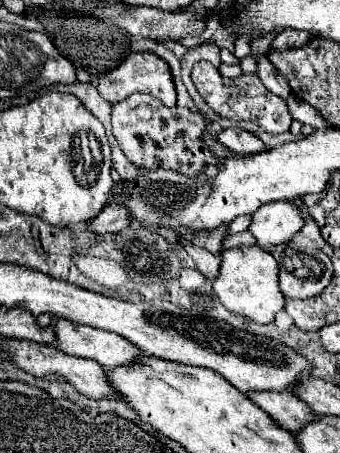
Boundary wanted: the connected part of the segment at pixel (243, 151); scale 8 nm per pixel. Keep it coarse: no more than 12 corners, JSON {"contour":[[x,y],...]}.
{"contour":[[242,128],[222,130],[216,140],[234,154],[264,150],[258,136]]}

